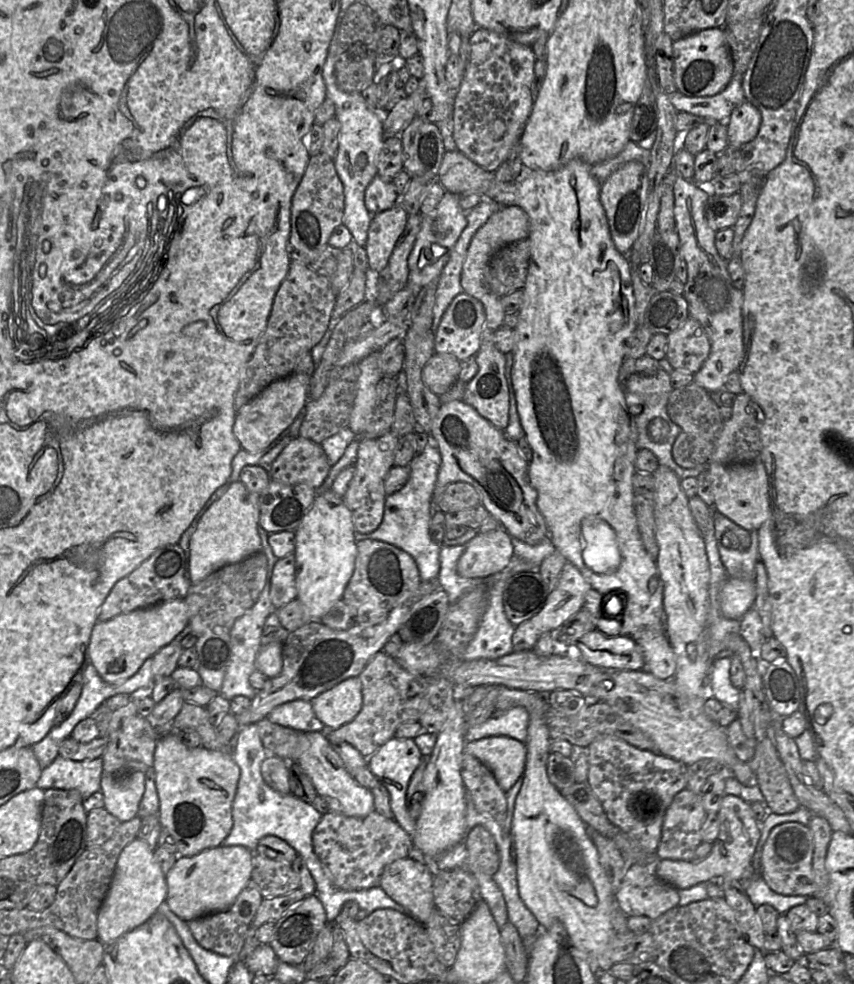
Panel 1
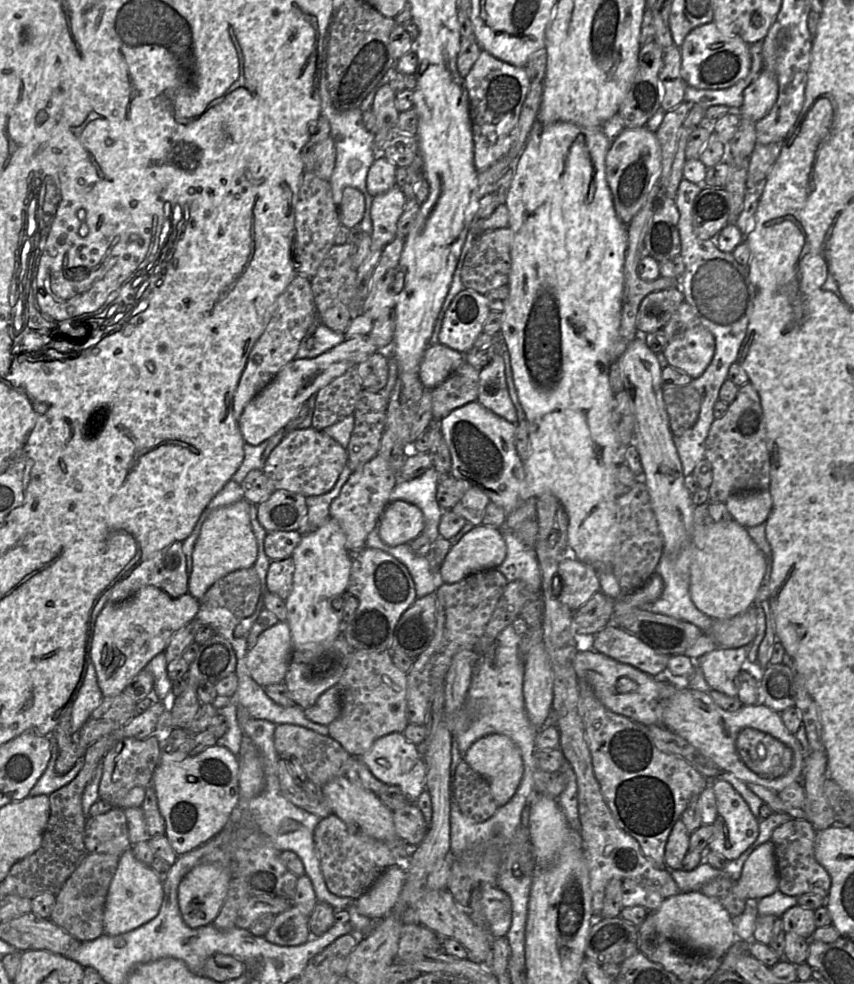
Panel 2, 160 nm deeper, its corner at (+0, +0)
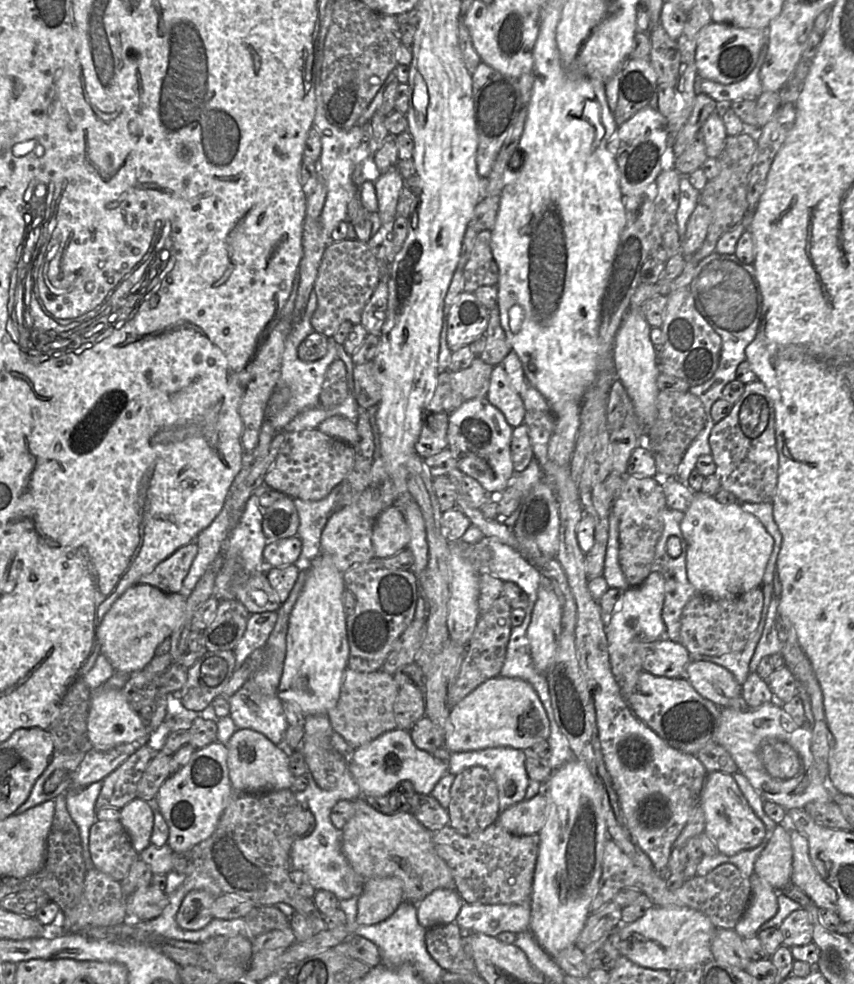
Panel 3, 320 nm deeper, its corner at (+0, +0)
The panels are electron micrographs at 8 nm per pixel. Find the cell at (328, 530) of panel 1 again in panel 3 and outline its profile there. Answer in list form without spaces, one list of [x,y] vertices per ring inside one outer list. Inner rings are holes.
[[[320,553],[308,563],[304,587],[289,617],[286,656],[276,697],[295,702],[305,715],[326,715],[336,706],[348,667],[347,612],[343,605],[346,587],[342,575],[332,558]]]

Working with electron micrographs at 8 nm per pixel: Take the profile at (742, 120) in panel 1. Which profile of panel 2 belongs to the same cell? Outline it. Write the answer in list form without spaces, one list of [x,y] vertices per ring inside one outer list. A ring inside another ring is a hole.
[[[762,70],[757,78],[743,92],[743,103],[736,112],[741,118],[758,122],[765,117],[778,96],[776,76],[767,70]]]

